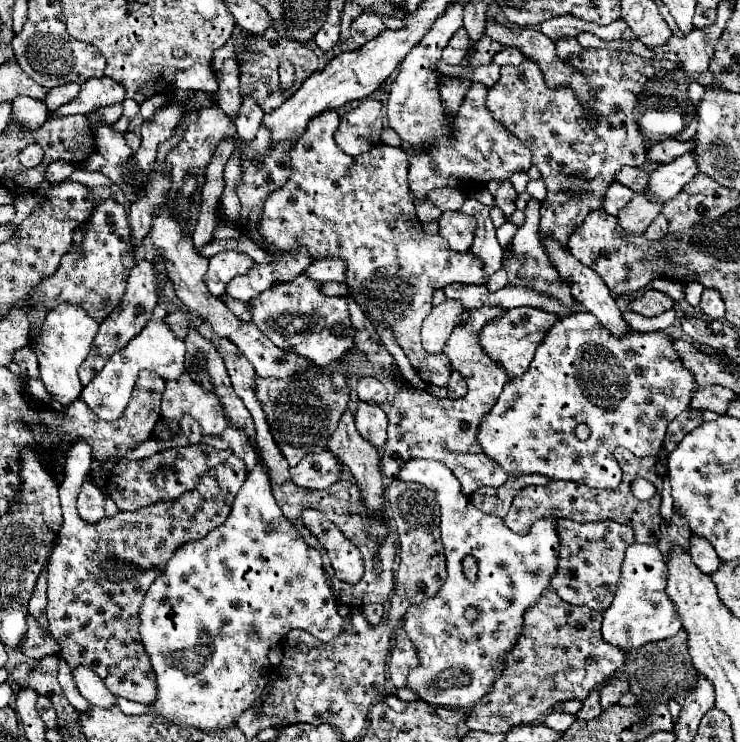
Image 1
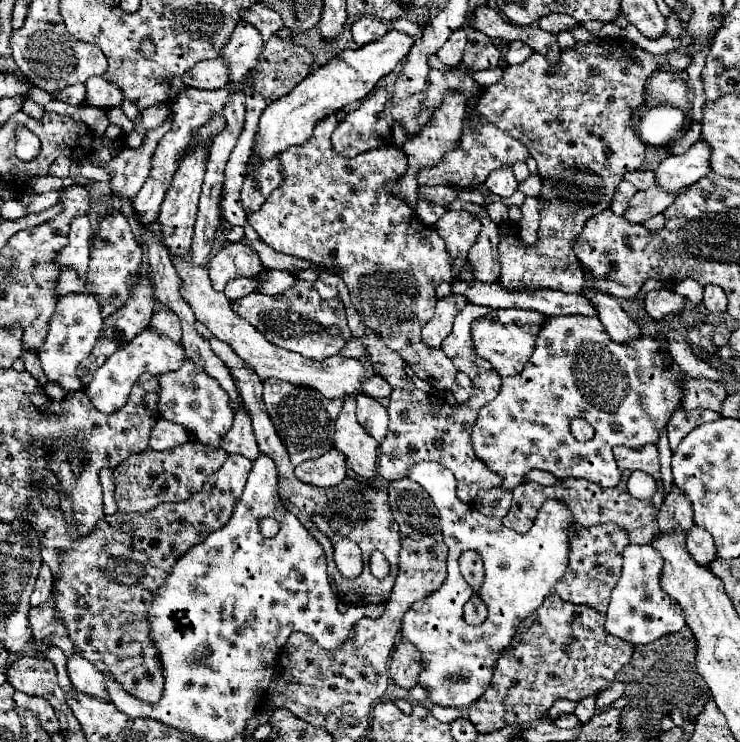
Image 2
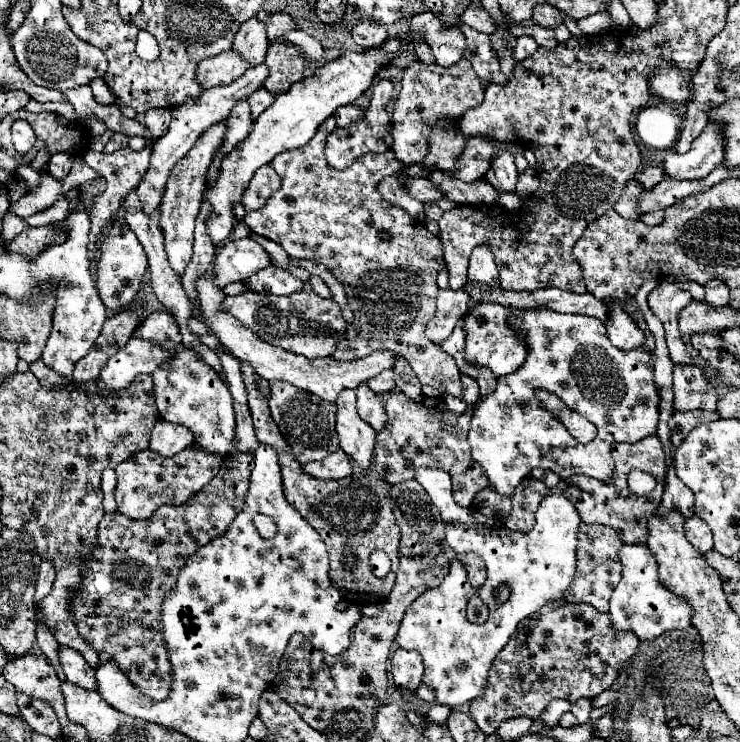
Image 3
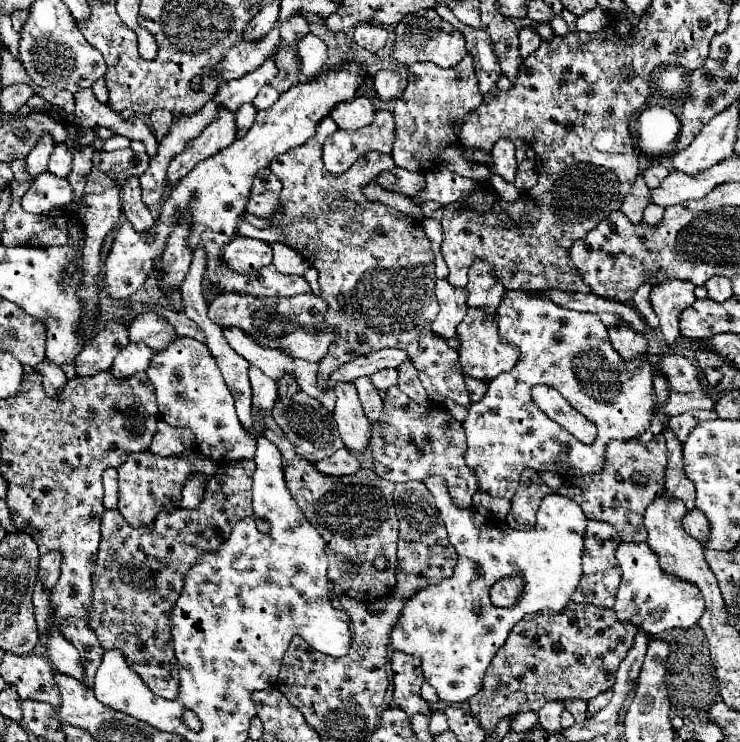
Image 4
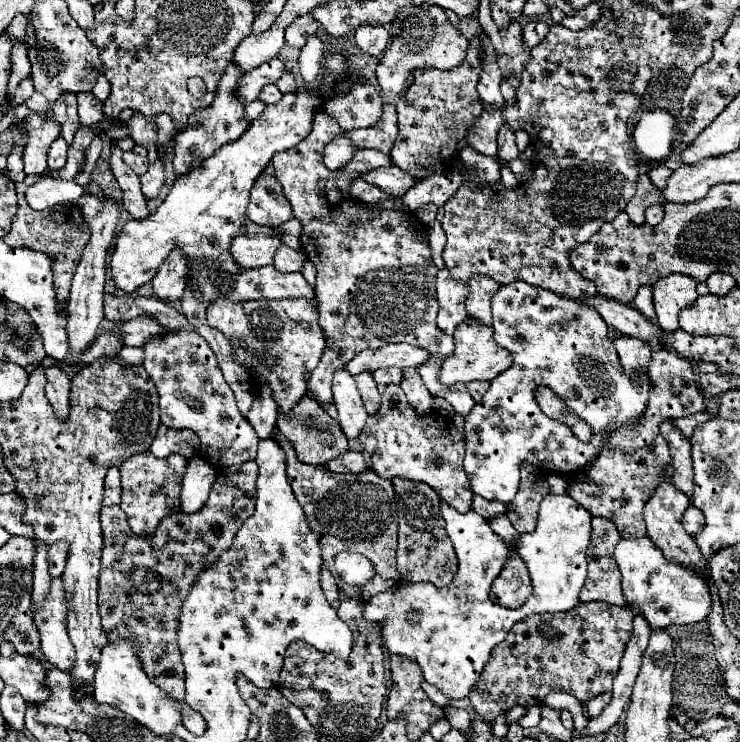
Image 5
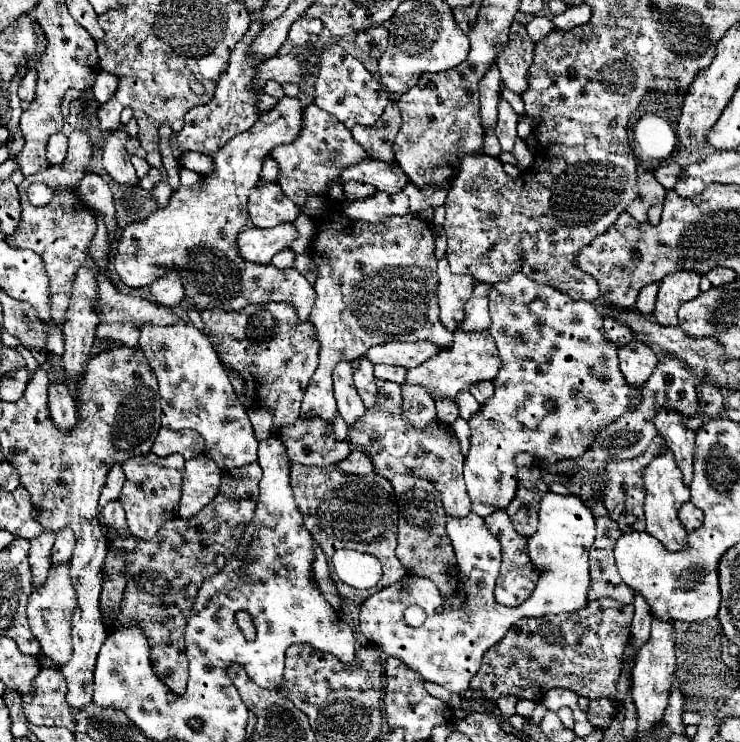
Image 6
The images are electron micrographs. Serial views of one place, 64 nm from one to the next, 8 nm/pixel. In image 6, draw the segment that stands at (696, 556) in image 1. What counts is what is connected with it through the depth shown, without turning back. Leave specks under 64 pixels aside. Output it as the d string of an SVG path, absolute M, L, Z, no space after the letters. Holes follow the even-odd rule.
M684 502L684 506L678 510L678 518L684 524L684 528L690 532L690 530L696 530L702 526L704 512L700 508L696 508L692 502Z

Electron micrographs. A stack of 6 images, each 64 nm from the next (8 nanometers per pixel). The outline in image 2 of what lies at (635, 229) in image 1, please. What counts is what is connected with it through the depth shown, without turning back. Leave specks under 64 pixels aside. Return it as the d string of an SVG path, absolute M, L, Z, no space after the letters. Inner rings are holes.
M654 184L654 186L650 186L650 190L642 190L642 192L634 194L634 198L630 200L630 210L626 210L624 216L630 222L642 224L646 218L652 218L652 216L664 212L676 200L676 196L680 196L682 192L686 192L686 188L668 192L662 186Z

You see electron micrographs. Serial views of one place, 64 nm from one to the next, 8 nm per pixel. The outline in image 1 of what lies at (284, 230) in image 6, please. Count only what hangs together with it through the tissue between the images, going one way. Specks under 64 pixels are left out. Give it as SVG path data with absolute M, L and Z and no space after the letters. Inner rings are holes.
M238 250L218 252L216 256L210 258L210 266L206 272L208 290L214 296L222 296L226 284L238 274L248 274L252 266L254 266L254 260L246 252L238 252Z

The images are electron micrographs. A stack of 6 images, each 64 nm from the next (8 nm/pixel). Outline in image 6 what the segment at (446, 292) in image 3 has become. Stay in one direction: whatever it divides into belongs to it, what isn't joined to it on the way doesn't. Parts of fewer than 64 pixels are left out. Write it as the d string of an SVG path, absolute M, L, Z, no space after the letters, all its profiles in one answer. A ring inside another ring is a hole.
M446 256L438 260L438 280L440 280L440 286L438 286L440 320L450 332L454 332L464 318L464 304L472 296L478 280L470 278L470 274L454 276L450 272Z

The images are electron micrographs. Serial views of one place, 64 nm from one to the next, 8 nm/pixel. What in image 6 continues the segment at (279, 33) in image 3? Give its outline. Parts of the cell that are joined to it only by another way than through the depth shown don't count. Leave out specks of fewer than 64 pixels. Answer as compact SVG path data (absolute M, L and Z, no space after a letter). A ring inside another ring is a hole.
M298 18L292 26L290 26L290 32L288 32L288 38L296 44L296 46L302 46L310 40L312 34L320 34L324 28L322 20L316 20L316 18Z

